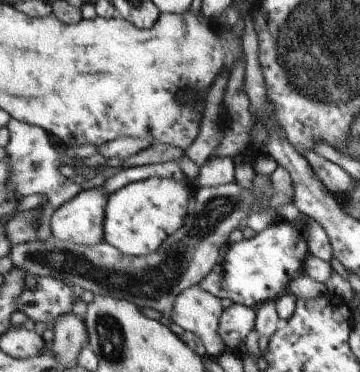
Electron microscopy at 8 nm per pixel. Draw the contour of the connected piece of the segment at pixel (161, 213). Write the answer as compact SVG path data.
M152 177L133 182L112 193L106 204L104 238L126 255L136 257L156 252L169 236L174 236L188 216L188 192L194 192L192 182L182 182L174 177Z

